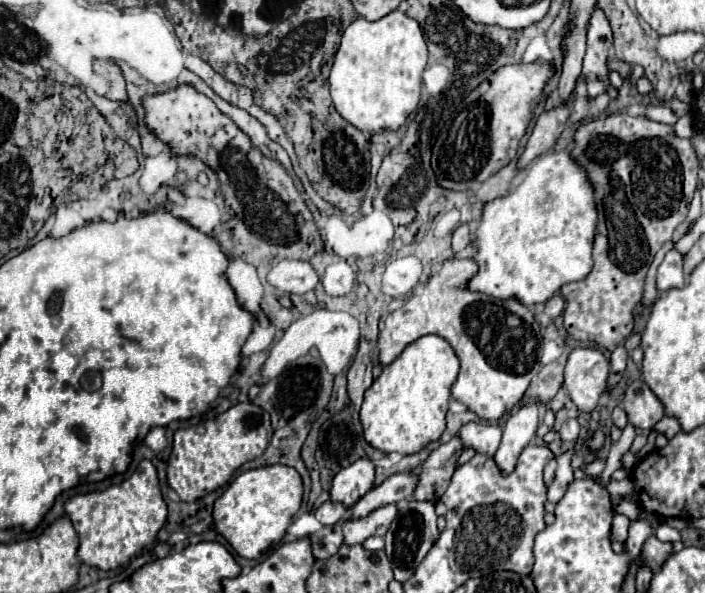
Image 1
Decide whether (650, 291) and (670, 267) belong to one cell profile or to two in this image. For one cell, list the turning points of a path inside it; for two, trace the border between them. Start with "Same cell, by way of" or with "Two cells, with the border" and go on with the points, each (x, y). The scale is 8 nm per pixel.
Two cells, with the border (660, 293), (656, 287), (656, 273), (658, 273), (658, 267), (664, 261), (666, 253), (675, 247)

